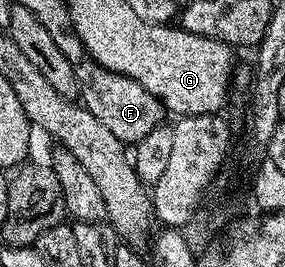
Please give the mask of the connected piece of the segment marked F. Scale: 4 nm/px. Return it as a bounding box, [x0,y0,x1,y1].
[73,58,163,146]

